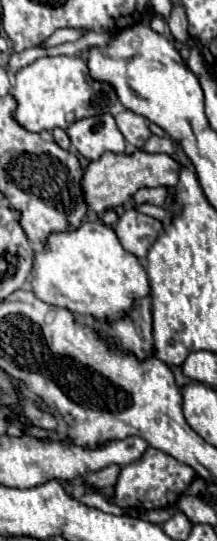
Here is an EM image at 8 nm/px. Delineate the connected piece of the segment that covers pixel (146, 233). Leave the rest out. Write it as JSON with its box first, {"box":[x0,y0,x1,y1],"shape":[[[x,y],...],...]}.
{"box":[114,210,162,258],"shape":[[[124,210],[114,230],[120,244],[128,252],[136,254],[138,258],[144,258],[156,236],[162,232],[162,222],[140,214],[138,210]]]}

